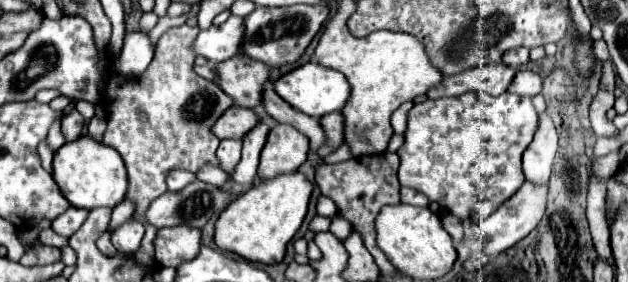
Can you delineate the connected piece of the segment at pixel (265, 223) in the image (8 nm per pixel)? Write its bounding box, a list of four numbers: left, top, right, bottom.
[214,172,312,264]

